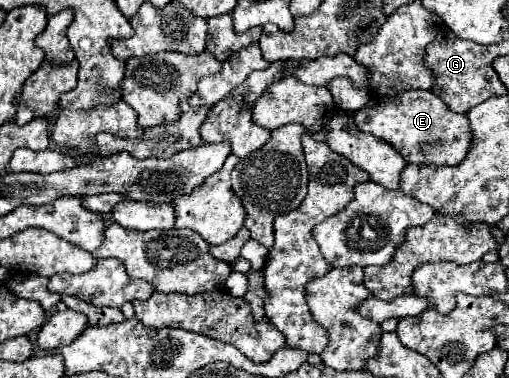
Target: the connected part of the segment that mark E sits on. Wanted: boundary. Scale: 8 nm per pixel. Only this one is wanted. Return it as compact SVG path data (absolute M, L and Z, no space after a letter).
M403 91L393 97L371 95L369 103L353 113L359 131L367 131L395 147L409 163L457 165L465 159L473 131L463 113L451 111L433 91Z

